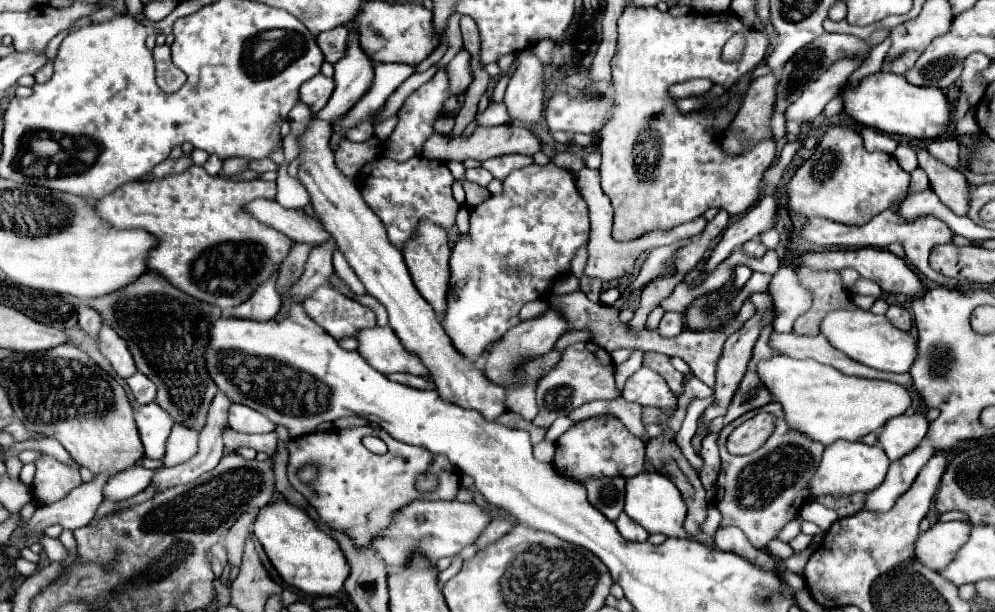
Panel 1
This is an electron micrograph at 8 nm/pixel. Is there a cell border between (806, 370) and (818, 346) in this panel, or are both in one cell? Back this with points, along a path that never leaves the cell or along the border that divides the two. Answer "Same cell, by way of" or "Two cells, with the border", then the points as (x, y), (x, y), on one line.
Two cells, with the border (776, 353), (789, 355), (796, 359), (813, 359), (824, 365), (831, 365), (838, 369), (838, 371), (851, 376), (890, 381)

